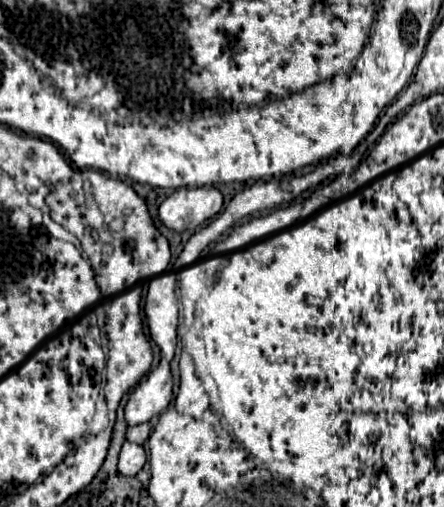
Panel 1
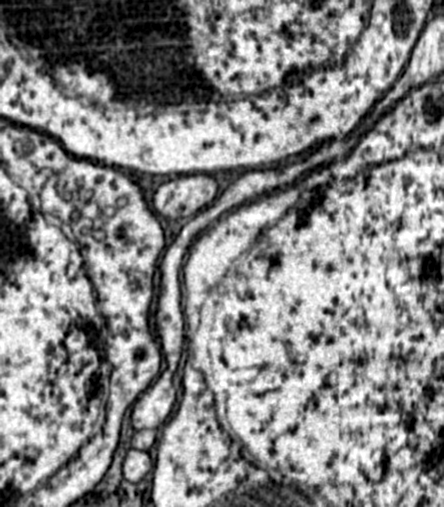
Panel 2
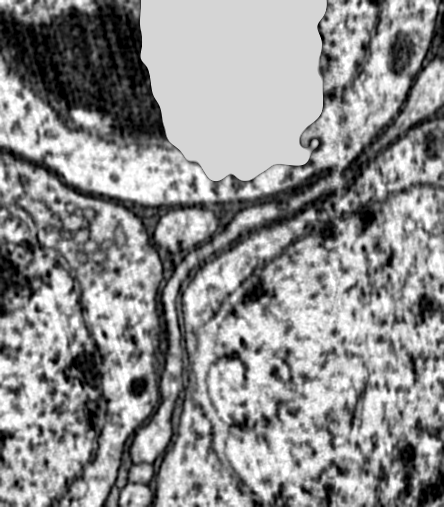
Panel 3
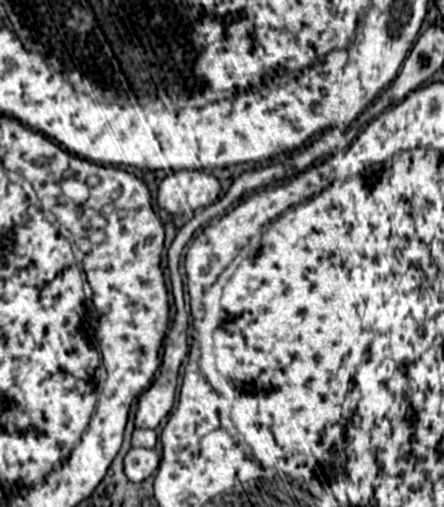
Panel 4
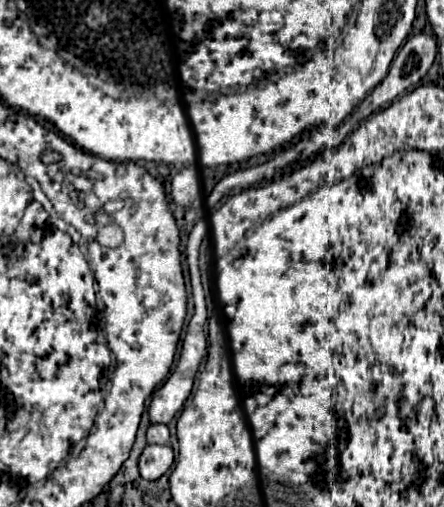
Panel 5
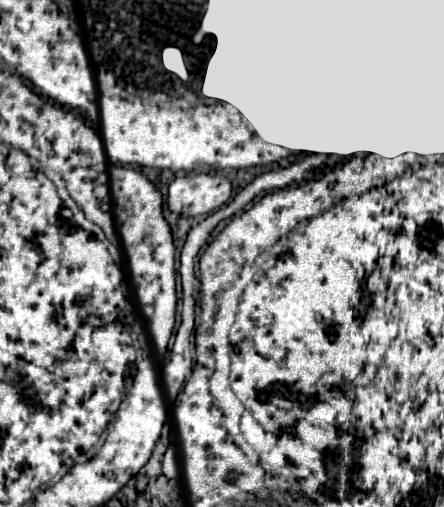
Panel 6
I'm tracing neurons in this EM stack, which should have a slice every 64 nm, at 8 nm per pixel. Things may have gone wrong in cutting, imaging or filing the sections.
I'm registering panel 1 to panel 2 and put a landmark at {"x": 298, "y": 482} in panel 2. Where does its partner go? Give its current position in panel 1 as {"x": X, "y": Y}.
{"x": 293, "y": 474}

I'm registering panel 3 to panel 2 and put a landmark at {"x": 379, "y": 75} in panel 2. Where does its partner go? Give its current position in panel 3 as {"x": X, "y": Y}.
{"x": 379, "y": 111}

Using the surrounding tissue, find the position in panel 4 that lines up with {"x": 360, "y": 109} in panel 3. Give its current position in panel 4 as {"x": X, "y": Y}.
{"x": 360, "y": 73}

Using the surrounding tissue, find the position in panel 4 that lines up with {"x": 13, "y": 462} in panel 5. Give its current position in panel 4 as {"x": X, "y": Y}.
{"x": 7, "y": 463}

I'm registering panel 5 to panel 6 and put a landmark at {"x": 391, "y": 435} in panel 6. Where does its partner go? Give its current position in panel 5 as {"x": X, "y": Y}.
{"x": 376, "y": 424}

